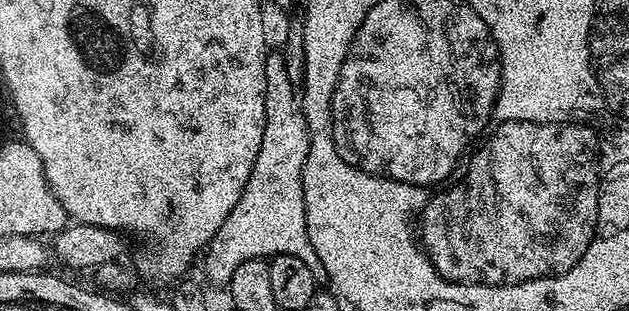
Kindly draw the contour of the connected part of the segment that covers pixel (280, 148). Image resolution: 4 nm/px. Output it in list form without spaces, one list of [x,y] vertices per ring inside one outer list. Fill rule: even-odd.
[[[270,50],[265,56],[265,128],[259,157],[251,169],[251,177],[235,201],[235,209],[227,213],[227,221],[219,225],[219,233],[210,241],[204,254],[205,275],[213,285],[228,285],[235,269],[243,261],[268,260],[275,255],[299,257],[311,269],[317,280],[325,279],[323,261],[307,237],[307,213],[303,201],[303,165],[309,152],[309,126],[301,108],[299,91],[287,73],[280,50]]]

